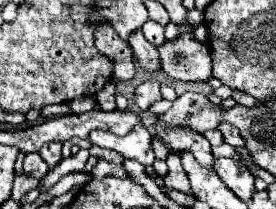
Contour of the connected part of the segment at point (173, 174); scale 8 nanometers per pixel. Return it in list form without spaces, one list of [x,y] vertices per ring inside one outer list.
[[[169,153],[167,159],[165,159],[165,163],[169,167],[169,173],[163,177],[165,187],[167,189],[177,189],[181,193],[189,193],[191,191],[189,177],[185,175],[185,169],[181,165],[181,155],[179,153]]]

